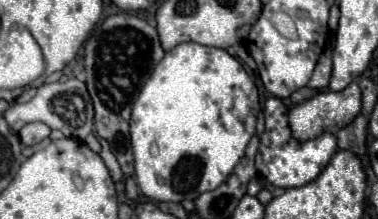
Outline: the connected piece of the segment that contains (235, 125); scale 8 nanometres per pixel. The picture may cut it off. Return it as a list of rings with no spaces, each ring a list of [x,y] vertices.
[[[185,42],[169,50],[155,66],[131,112],[131,144],[135,154],[135,176],[141,192],[157,202],[181,202],[185,198],[193,200],[223,184],[243,158],[245,148],[255,134],[259,114],[259,94],[255,104],[255,92],[255,82],[241,62],[221,48]]]

